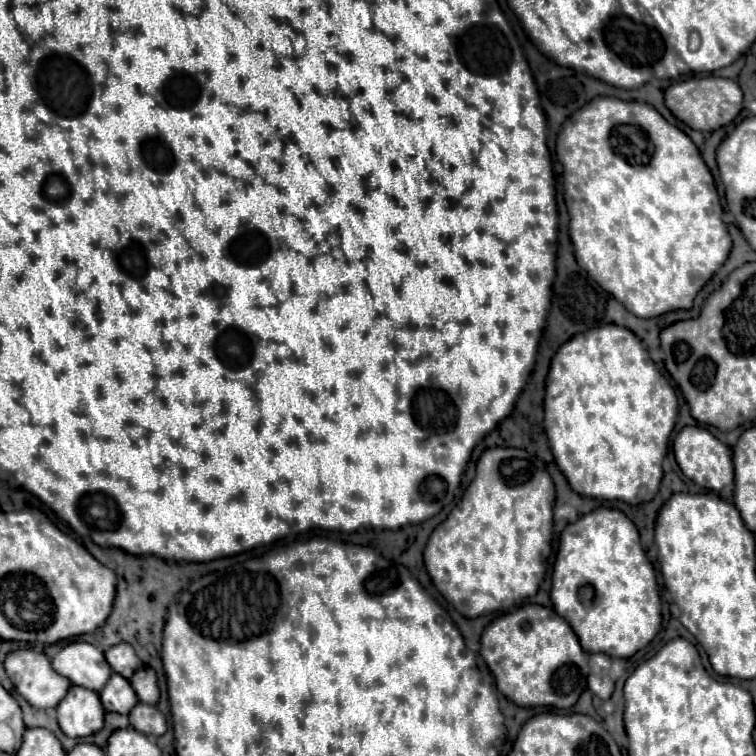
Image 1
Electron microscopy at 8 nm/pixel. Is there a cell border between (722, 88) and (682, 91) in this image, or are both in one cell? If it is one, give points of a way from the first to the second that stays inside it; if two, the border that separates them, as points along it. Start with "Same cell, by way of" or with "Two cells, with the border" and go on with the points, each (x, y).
Same cell, by way of (702, 85)

